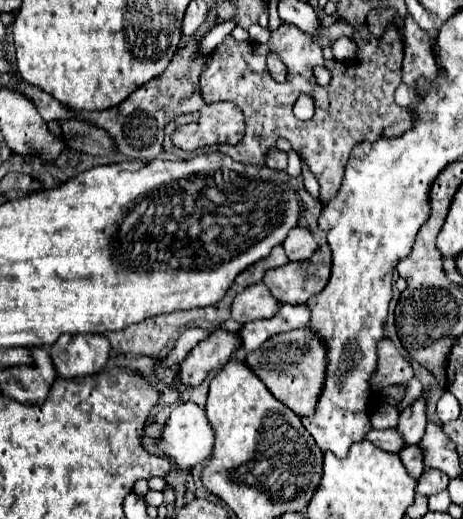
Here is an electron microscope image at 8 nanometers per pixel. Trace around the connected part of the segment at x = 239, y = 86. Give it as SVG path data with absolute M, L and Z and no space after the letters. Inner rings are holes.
M287 23L279 25L265 45L253 41L239 43L233 37L225 37L225 41L211 53L209 63L201 73L201 97L205 103L235 101L247 117L247 131L237 145L225 145L225 149L219 151L239 163L265 165L265 151L273 147L279 137L285 137L317 177L321 203L329 203L341 187L345 163L349 161L353 145L361 141L377 141L381 137L397 137L409 131L417 119L413 111L399 111L399 105L393 101L403 59L403 45L399 39L391 41L389 29L381 37L373 37L367 27L355 31L353 37L357 41L357 59L353 61L327 61L311 35L305 35L301 29ZM269 53L279 55L287 67L287 79L283 83L277 83L269 75ZM315 65L325 65L331 71L333 79L327 87L315 83L311 73ZM301 93L311 95L315 101L315 115L309 121L299 121L291 111Z

